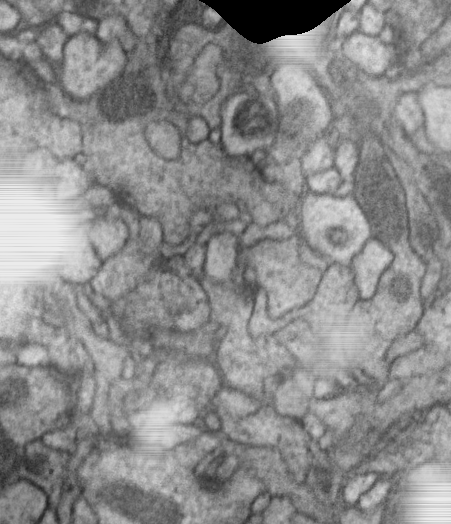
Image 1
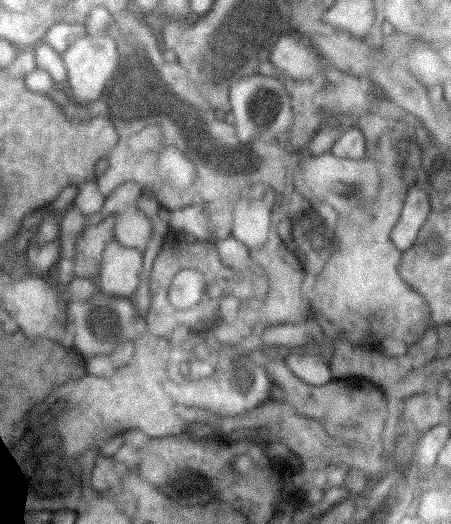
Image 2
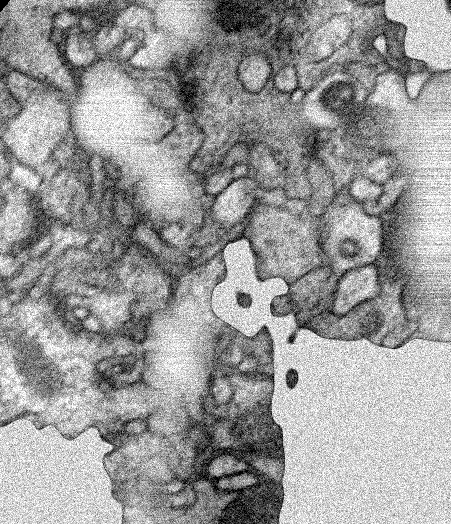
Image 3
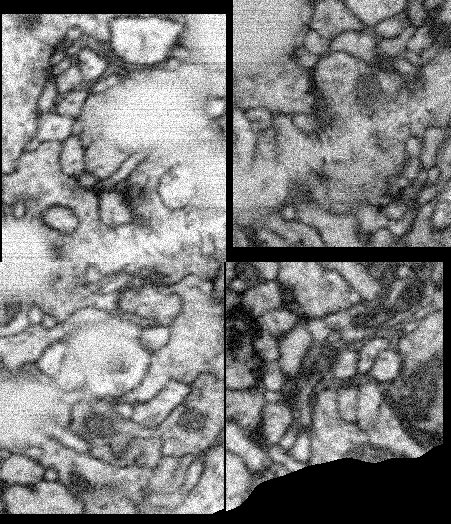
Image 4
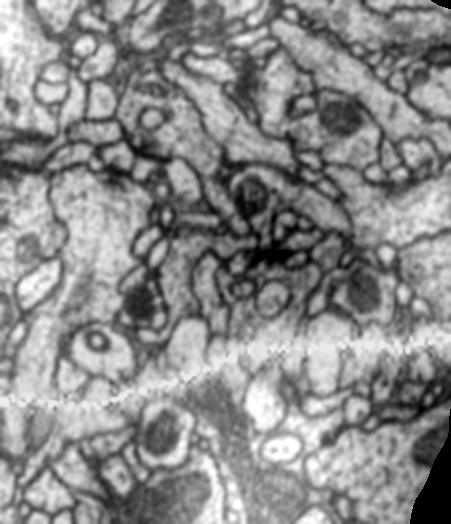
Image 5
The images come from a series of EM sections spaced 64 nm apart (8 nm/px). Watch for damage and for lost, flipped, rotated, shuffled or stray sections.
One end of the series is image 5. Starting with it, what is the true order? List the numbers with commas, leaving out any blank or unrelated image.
5, 2, 4, 1, 3

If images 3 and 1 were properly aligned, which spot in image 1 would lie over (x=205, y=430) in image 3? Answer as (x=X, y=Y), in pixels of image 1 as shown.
(x=321, y=467)

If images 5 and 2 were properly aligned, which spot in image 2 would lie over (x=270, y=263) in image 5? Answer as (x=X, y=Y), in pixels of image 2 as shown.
(x=199, y=319)

